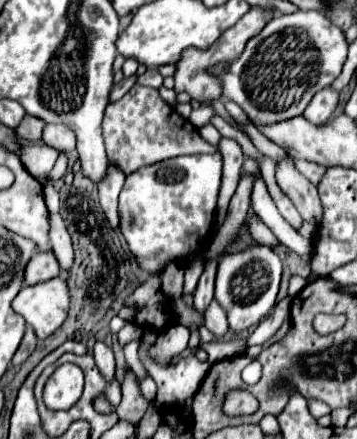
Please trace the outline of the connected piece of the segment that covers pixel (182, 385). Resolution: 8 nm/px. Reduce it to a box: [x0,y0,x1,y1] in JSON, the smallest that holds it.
[138,327,210,405]

